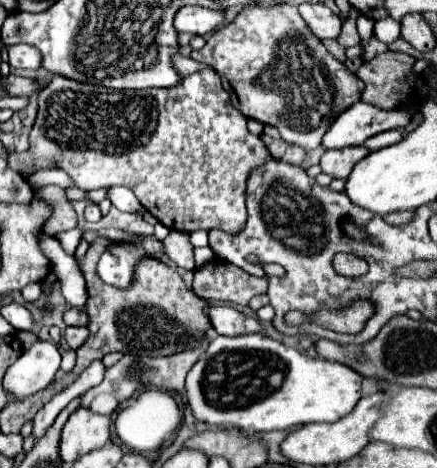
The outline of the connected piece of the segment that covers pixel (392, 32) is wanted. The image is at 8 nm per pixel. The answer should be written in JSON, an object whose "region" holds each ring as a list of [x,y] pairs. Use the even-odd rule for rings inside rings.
{"region":[[[393,17],[379,19],[379,21],[375,21],[373,33],[375,33],[383,43],[389,45],[389,43],[393,43],[393,41],[399,37],[399,23],[397,23]]]}

